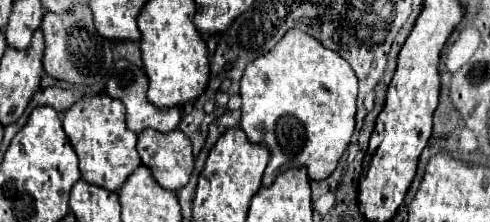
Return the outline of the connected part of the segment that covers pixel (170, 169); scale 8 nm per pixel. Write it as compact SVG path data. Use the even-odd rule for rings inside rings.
M144 129L138 133L138 153L160 187L178 191L188 183L194 155L190 139L180 129L170 133Z

